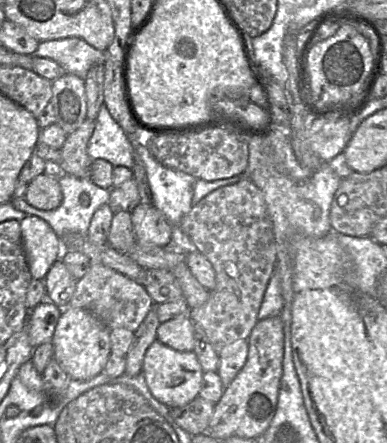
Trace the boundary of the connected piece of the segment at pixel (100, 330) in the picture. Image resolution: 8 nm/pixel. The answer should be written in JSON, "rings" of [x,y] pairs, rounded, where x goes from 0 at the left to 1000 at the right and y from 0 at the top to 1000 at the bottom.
{"rings":[[[163,695],[134,777],[137,808],[181,856],[220,860],[266,840],[287,801],[287,745],[233,704],[207,695]]]}

